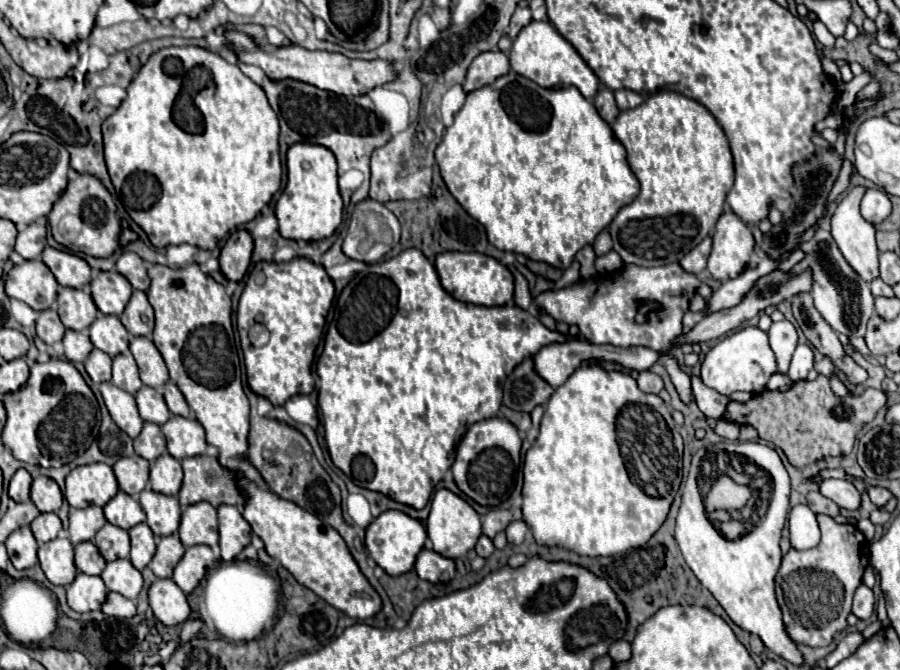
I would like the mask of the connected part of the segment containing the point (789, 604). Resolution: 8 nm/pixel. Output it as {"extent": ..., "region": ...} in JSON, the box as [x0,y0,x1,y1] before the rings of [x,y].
{"extent":[776,514,868,646],"region":[[[818,514],[818,524],[822,530],[820,544],[810,550],[790,548],[790,552],[782,558],[782,564],[778,570],[776,598],[782,610],[786,634],[796,644],[806,644],[806,646],[828,646],[832,638],[846,628],[846,616],[850,614],[852,594],[862,582],[862,574],[864,574],[862,570],[868,566],[868,540],[856,526],[838,524],[826,514]]]}

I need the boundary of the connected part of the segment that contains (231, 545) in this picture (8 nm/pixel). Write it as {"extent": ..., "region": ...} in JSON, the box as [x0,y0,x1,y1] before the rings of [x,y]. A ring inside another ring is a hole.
{"extent":[218,504,252,562],"region":[[[222,504],[218,508],[218,524],[220,524],[222,560],[230,562],[250,544],[252,528],[244,520],[242,512],[236,506],[228,506],[228,504]]]}

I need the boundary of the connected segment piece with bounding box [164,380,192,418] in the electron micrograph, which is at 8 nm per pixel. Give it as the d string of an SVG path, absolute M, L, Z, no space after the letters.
M170 380L164 386L164 400L166 400L166 404L168 404L168 408L170 408L172 414L178 414L178 416L184 416L184 418L190 418L192 416L190 406L188 406L184 394L180 392L180 388L176 386L176 382Z

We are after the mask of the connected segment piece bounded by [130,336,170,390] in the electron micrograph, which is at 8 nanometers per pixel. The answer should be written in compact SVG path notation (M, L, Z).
M132 338L130 340L130 352L138 364L140 370L140 378L146 386L152 388L162 388L168 382L168 368L158 352L158 348L154 346L154 342L150 338Z

